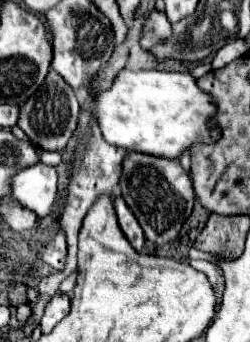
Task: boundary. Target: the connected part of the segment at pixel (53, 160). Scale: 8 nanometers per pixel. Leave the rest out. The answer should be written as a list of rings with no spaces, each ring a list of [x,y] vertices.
[[[34,145],[39,152],[40,162],[47,164],[49,166],[56,167],[62,160],[62,155],[59,152],[50,152],[42,150],[41,148]]]

